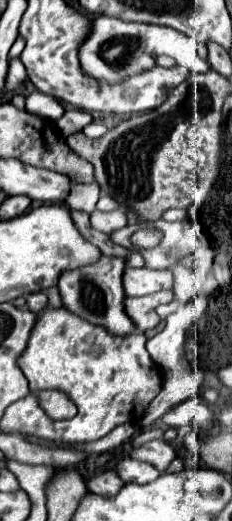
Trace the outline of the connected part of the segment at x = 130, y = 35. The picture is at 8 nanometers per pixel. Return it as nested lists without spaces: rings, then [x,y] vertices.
[[[95,16],[91,20],[91,30],[85,42],[81,42],[79,46],[79,60],[83,71],[89,76],[105,82],[119,82],[131,74],[153,68],[155,56],[179,46],[179,42],[185,42],[185,34],[173,28],[123,22],[119,18],[109,18],[109,16]]]

